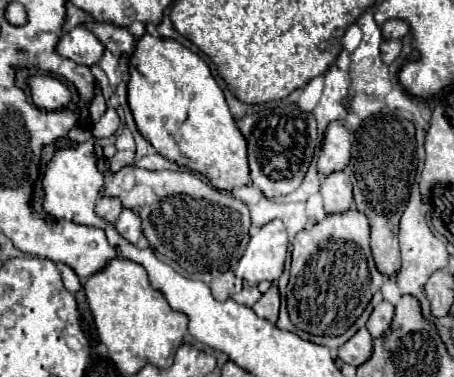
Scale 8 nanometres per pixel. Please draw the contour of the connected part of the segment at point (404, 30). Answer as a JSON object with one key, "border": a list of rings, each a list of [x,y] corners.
{"border":[[[390,19],[388,23],[382,25],[384,39],[402,39],[404,35],[408,35],[408,31],[410,31],[410,27],[402,19]]]}

